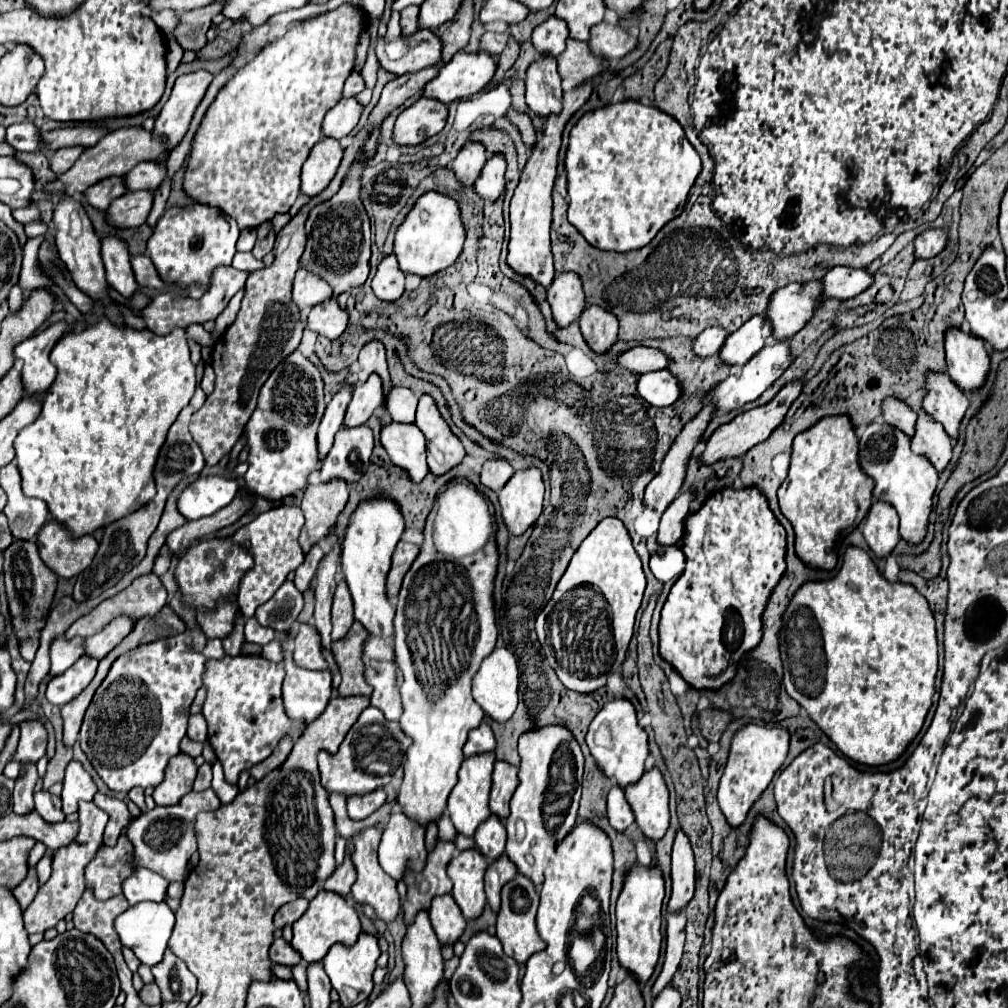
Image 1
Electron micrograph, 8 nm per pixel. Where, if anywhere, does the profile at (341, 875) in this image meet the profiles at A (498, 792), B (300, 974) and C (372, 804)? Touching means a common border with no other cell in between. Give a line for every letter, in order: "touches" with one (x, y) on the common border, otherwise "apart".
A: apart
B: apart
C: apart

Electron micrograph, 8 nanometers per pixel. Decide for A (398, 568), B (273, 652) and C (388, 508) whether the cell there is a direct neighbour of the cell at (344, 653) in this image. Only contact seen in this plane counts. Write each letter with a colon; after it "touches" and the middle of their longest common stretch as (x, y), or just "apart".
A: apart
B: apart
C: touches (363, 666)

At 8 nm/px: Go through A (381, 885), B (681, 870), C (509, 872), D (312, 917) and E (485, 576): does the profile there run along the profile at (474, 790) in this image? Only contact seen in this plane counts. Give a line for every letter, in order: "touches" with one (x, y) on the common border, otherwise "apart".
A: apart
B: apart
C: apart
D: apart
E: touches (453, 786)

